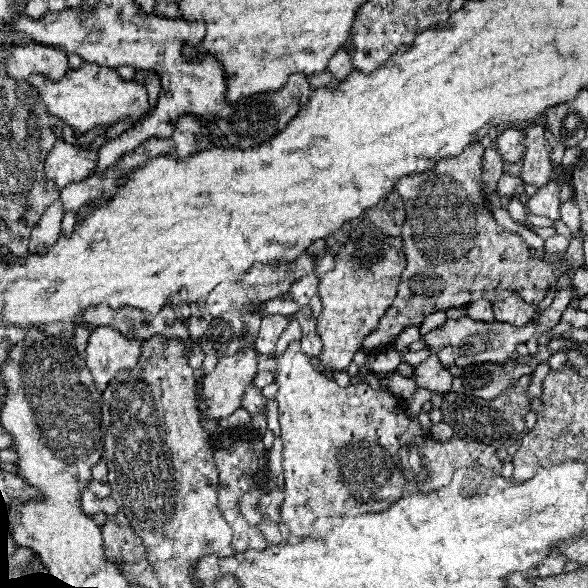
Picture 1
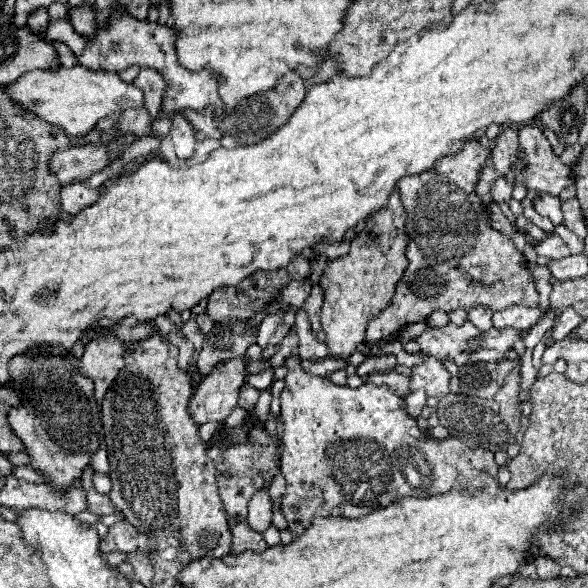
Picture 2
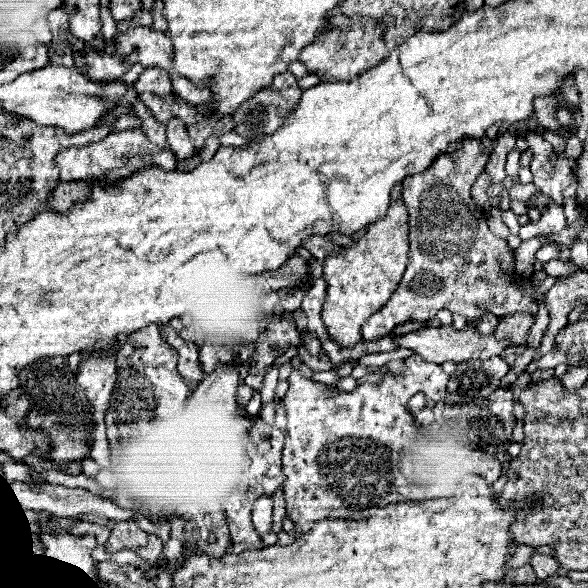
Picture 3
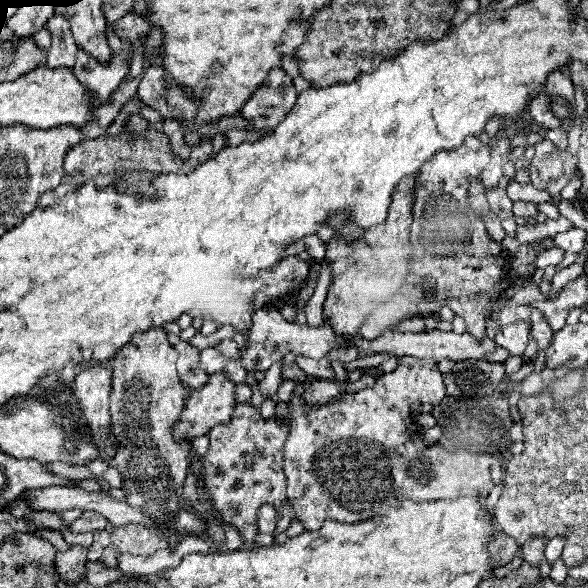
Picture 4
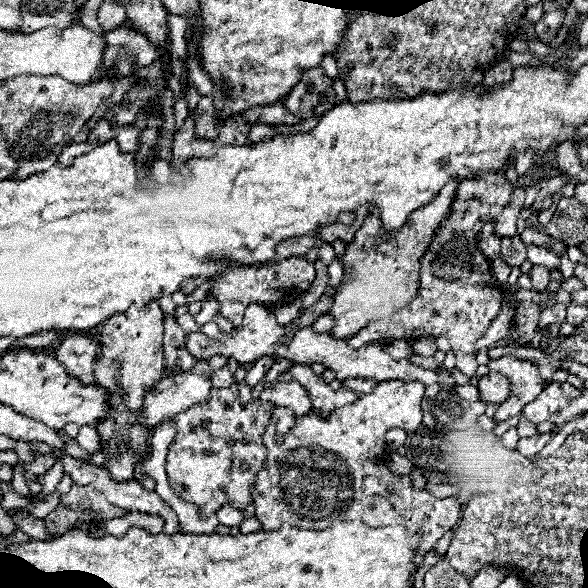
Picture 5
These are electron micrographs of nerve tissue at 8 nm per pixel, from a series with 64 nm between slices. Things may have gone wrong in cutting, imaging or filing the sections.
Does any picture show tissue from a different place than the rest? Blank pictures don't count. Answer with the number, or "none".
none

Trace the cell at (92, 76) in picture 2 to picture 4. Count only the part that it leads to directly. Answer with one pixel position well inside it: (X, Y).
(43, 99)

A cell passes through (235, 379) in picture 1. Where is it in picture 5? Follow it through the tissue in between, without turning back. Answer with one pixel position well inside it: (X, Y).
(172, 396)

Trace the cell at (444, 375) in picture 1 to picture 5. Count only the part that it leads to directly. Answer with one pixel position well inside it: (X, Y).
(331, 469)

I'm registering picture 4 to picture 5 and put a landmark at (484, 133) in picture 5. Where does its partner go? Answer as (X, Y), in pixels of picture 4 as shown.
(448, 98)

